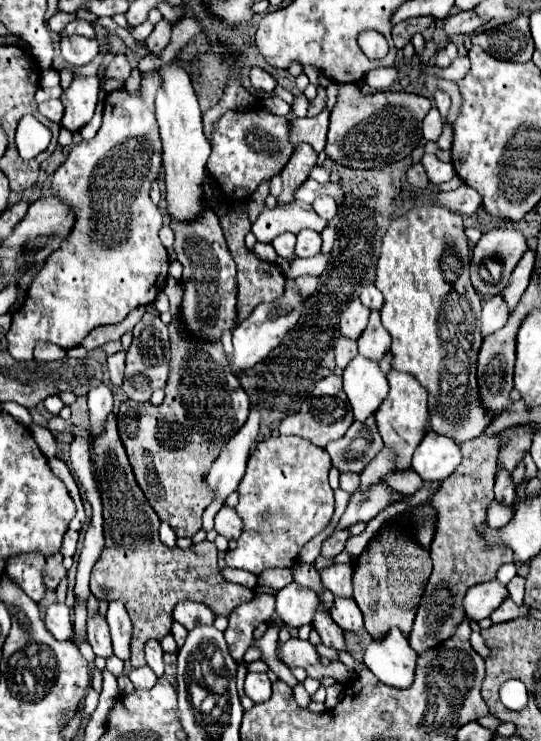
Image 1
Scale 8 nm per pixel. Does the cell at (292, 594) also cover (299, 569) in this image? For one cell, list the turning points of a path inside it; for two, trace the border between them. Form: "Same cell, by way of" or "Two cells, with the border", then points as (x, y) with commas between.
Two cells, with the border (294, 581), (296, 581), (298, 584), (301, 584), (302, 586), (315, 590), (318, 594)

